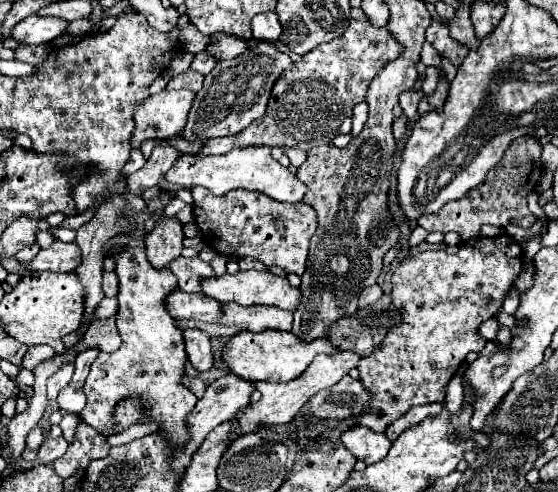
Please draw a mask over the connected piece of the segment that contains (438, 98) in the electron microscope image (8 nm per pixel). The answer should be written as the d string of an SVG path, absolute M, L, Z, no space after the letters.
M441 80L441 82L437 84L435 94L425 96L425 98L421 100L421 104L419 104L419 116L429 114L429 112L435 112L435 110L441 110L447 94L449 94L449 84L447 84L447 80Z

